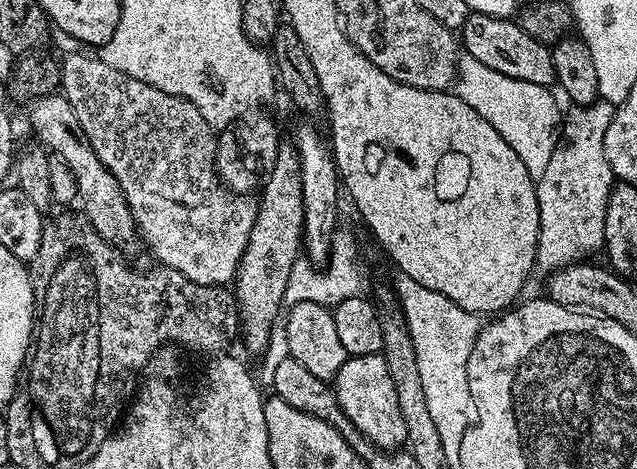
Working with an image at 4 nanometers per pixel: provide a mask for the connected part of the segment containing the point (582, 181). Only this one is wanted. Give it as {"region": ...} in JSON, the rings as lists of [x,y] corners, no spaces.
{"region":[[[606,100],[584,106],[570,107],[559,128],[557,145],[551,154],[551,162],[547,162],[547,170],[543,170],[543,178],[536,180],[537,201],[539,202],[539,238],[537,239],[536,275],[548,277],[549,273],[569,264],[584,261],[592,252],[600,253],[605,246],[605,219],[607,218],[607,202],[615,183],[611,166],[607,162],[607,154],[603,146],[603,138],[607,134],[607,126],[611,126],[614,105]]]}

